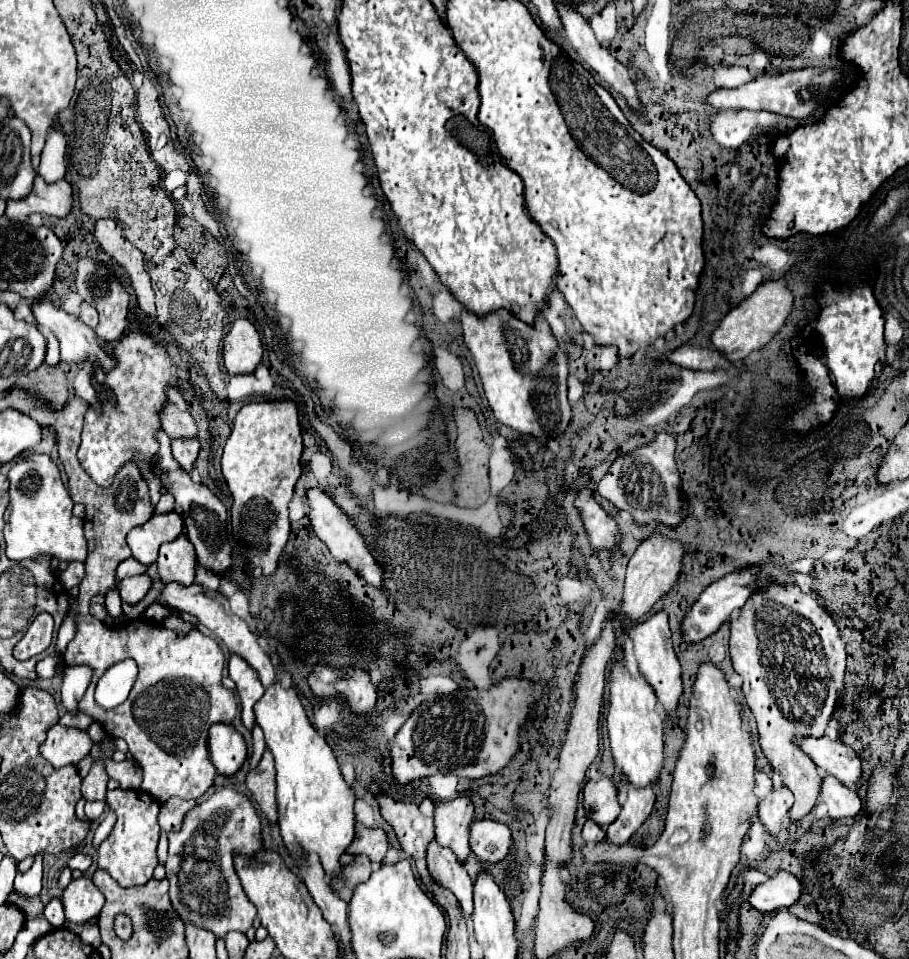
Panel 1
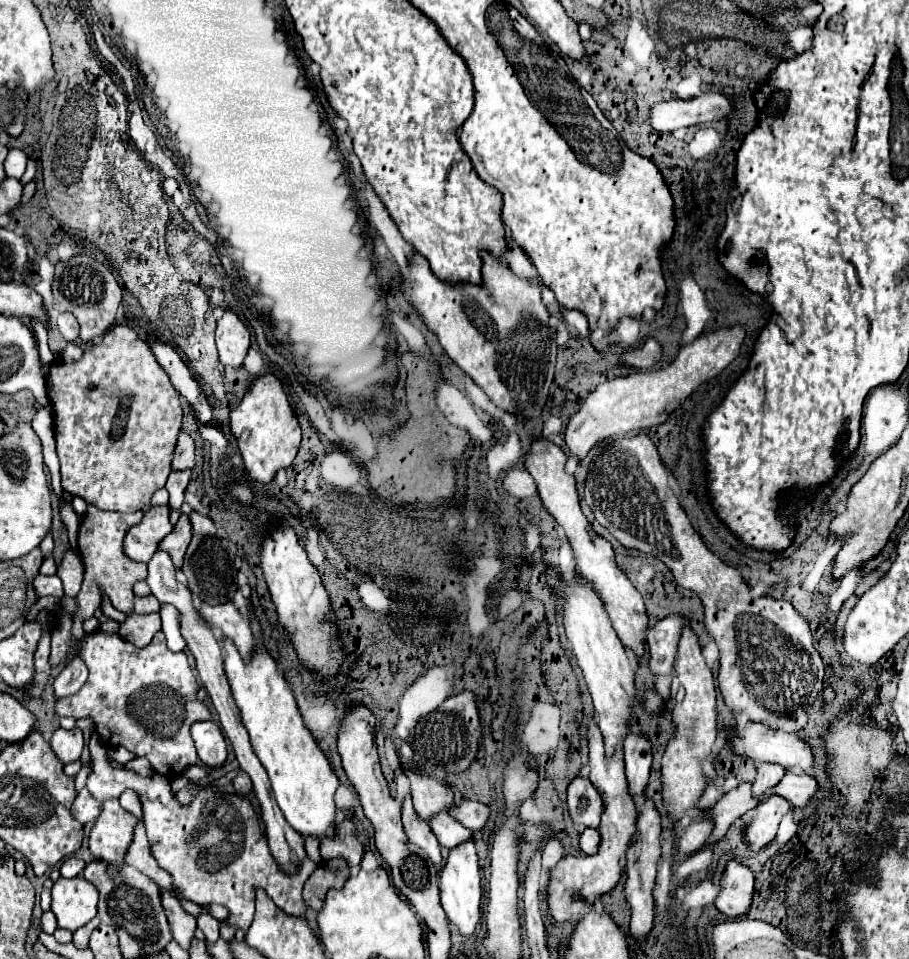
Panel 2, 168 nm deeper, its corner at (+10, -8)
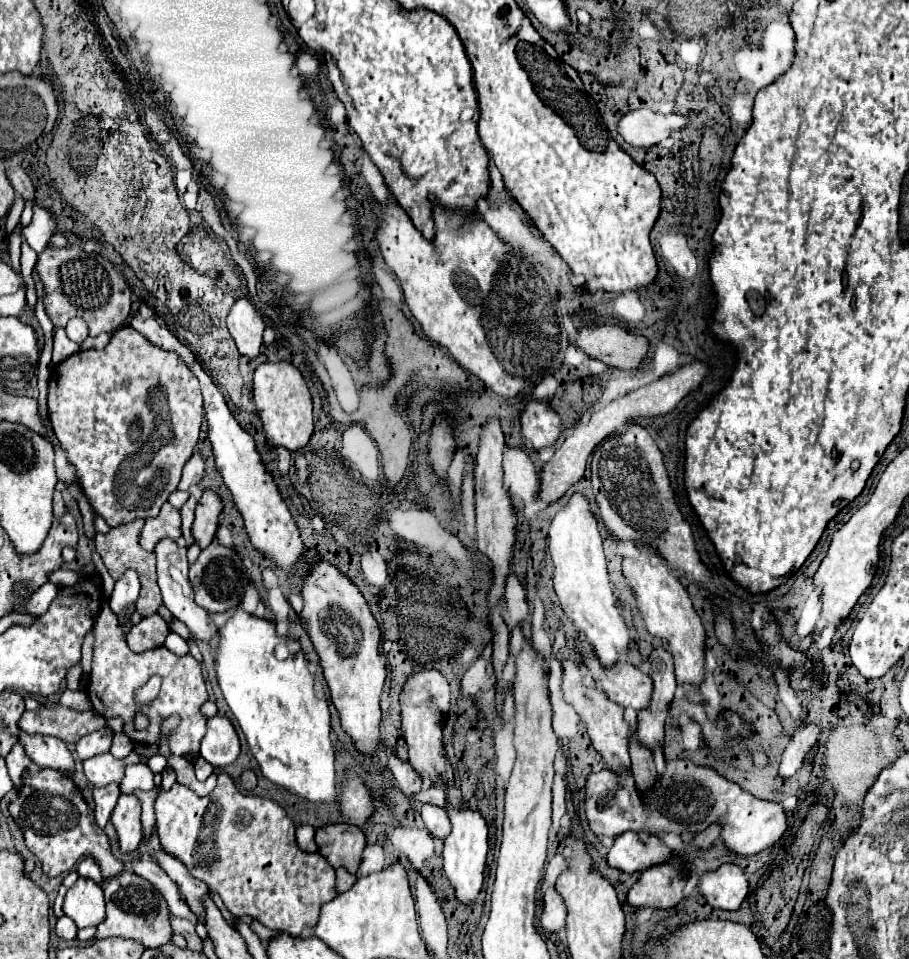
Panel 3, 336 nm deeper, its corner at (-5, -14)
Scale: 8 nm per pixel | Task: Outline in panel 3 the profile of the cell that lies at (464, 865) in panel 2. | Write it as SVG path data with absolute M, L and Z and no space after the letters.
M478 809L448 811L448 815L452 821L452 833L444 839L444 871L454 887L456 899L464 905L472 905L484 887L488 857L488 825Z

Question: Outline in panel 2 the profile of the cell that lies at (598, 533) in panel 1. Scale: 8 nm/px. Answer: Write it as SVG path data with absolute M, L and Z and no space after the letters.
M533 437L531 449L525 455L525 469L535 479L537 491L539 491L539 497L541 497L545 509L557 519L559 527L565 531L569 545L575 551L577 565L579 565L581 573L595 585L597 593L605 601L605 609L609 613L609 619L611 619L613 629L617 631L619 639L623 641L623 645L629 645L637 657L641 657L643 655L643 631L647 629L647 615L645 615L643 597L631 585L627 575L617 567L609 541L605 541L603 537L599 537L591 531L585 515L581 513L581 507L579 507L575 477L567 475L563 471L565 461L567 461L567 455L563 453L563 449L559 445L555 445L553 441L549 441L545 437Z

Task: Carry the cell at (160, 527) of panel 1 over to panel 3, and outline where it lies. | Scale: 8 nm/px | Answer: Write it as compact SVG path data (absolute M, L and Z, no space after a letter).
M164 503L158 517L146 519L146 525L140 533L140 547L144 547L144 551L154 551L160 539L178 541L180 535L180 513L170 503Z

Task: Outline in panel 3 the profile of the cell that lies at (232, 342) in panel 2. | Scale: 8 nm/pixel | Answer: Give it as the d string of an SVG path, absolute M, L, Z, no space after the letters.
M238 299L234 307L228 313L228 331L240 351L240 355L248 359L256 359L262 347L262 333L264 333L264 321L254 311L250 301Z

